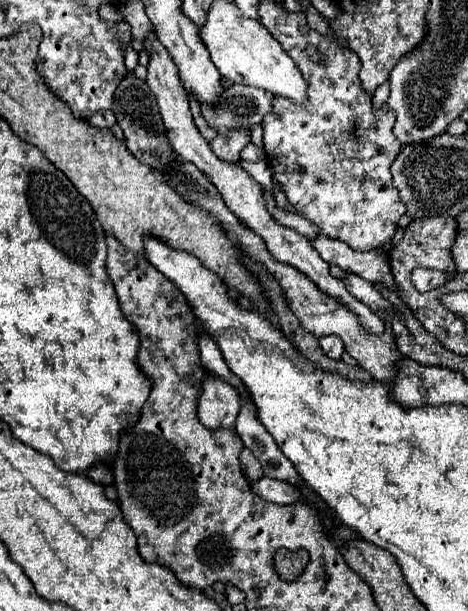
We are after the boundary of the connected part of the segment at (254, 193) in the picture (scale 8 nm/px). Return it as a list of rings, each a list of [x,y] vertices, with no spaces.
[[[154,33],[146,35],[144,41],[144,49],[150,53],[150,63],[148,63],[148,87],[152,93],[156,93],[158,99],[158,107],[160,107],[160,115],[164,119],[166,131],[168,131],[168,139],[170,145],[174,147],[174,151],[178,151],[178,155],[184,161],[194,163],[210,181],[212,185],[216,185],[216,189],[220,191],[226,207],[240,219],[242,225],[246,225],[248,229],[252,229],[258,237],[262,237],[268,253],[286,265],[296,267],[300,273],[304,273],[308,279],[312,279],[322,291],[326,291],[328,295],[336,297],[338,301],[342,301],[346,307],[350,305],[350,309],[354,313],[358,313],[358,317],[362,319],[362,325],[370,331],[370,333],[384,333],[384,323],[378,323],[378,319],[374,319],[374,315],[370,315],[370,311],[366,311],[366,307],[362,307],[362,303],[354,303],[354,299],[350,299],[350,295],[346,295],[346,287],[342,287],[342,283],[338,283],[338,279],[334,279],[328,271],[328,263],[324,259],[320,259],[318,251],[312,247],[312,243],[296,233],[294,229],[288,229],[284,225],[280,225],[266,209],[264,197],[262,197],[262,187],[236,163],[226,163],[222,159],[218,159],[214,155],[214,151],[210,149],[210,145],[206,143],[206,139],[200,135],[200,131],[194,125],[192,113],[190,113],[190,103],[186,99],[186,93],[182,93],[182,83],[178,79],[178,69],[174,67],[168,51],[162,47],[162,43],[156,39]]]

